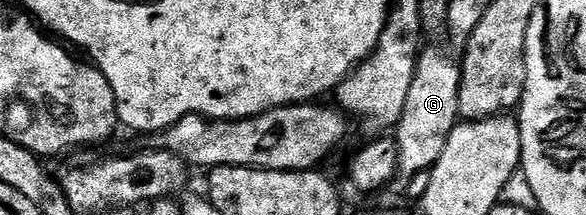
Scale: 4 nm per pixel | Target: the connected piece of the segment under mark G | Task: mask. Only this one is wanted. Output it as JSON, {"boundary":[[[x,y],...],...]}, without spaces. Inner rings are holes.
{"boundary":[[[435,45],[427,46],[424,46],[419,52],[413,85],[409,85],[409,97],[405,97],[405,109],[399,118],[399,126],[393,131],[394,141],[399,146],[399,170],[393,183],[394,186],[399,186],[399,189],[406,188],[407,181],[413,177],[413,173],[430,171],[437,161],[437,157],[441,157],[441,153],[445,150],[445,141],[449,141],[449,133],[453,133],[456,123],[460,122],[457,109],[460,64],[456,60],[454,63],[445,52],[438,51]]]}

